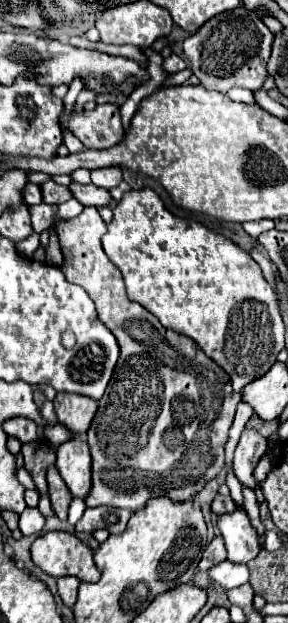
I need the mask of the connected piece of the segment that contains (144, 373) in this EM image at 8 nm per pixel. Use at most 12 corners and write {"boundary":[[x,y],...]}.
{"boundary":[[96,208],[58,222],[64,276],[120,358],[88,430],[86,506],[194,500],[240,394],[126,298]]}

